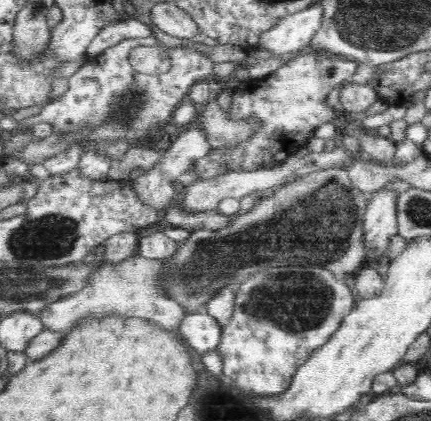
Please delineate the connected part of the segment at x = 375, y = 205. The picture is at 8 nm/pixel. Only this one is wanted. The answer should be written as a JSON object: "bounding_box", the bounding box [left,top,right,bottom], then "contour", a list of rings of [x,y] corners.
{"bounding_box":[364,190,399,252],"contour":[[[378,190],[369,199],[364,215],[366,252],[384,250],[390,238],[399,233],[396,221],[397,194],[392,190]]]}

